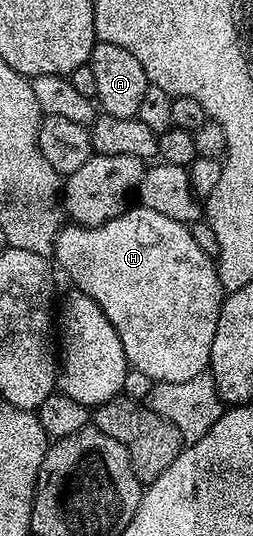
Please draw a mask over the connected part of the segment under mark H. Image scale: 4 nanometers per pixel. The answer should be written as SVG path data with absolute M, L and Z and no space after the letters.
M132 205L118 217L114 217L97 227L64 225L61 226L60 232L56 235L54 263L57 268L60 266L68 274L69 281L73 283L71 286L75 290L81 291L86 297L90 297L102 309L102 313L106 313L110 325L114 325L114 329L118 333L118 341L122 341L122 349L126 353L129 368L133 372L141 371L152 383L177 383L178 381L190 381L209 370L214 333L218 329L218 317L226 298L226 292L220 283L220 272L213 256L202 253L202 249L194 241L191 230L185 224L174 221L174 217L166 217L166 213L154 213L154 209Z

